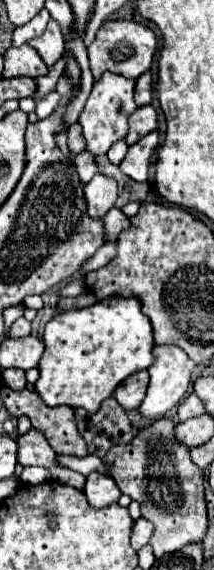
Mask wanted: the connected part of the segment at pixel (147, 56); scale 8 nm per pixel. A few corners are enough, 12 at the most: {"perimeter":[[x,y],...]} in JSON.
{"perimeter":[[106,21],[88,47],[94,77],[138,79],[156,53],[150,27]]}

